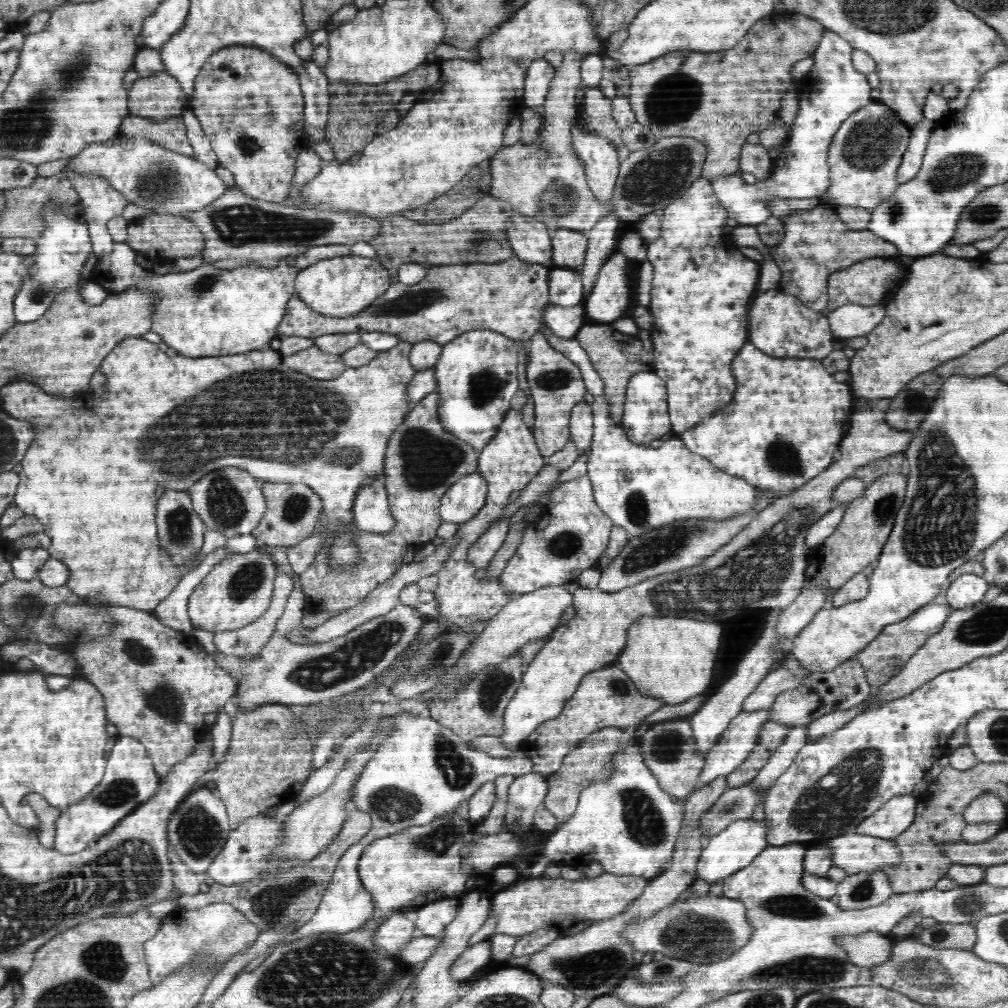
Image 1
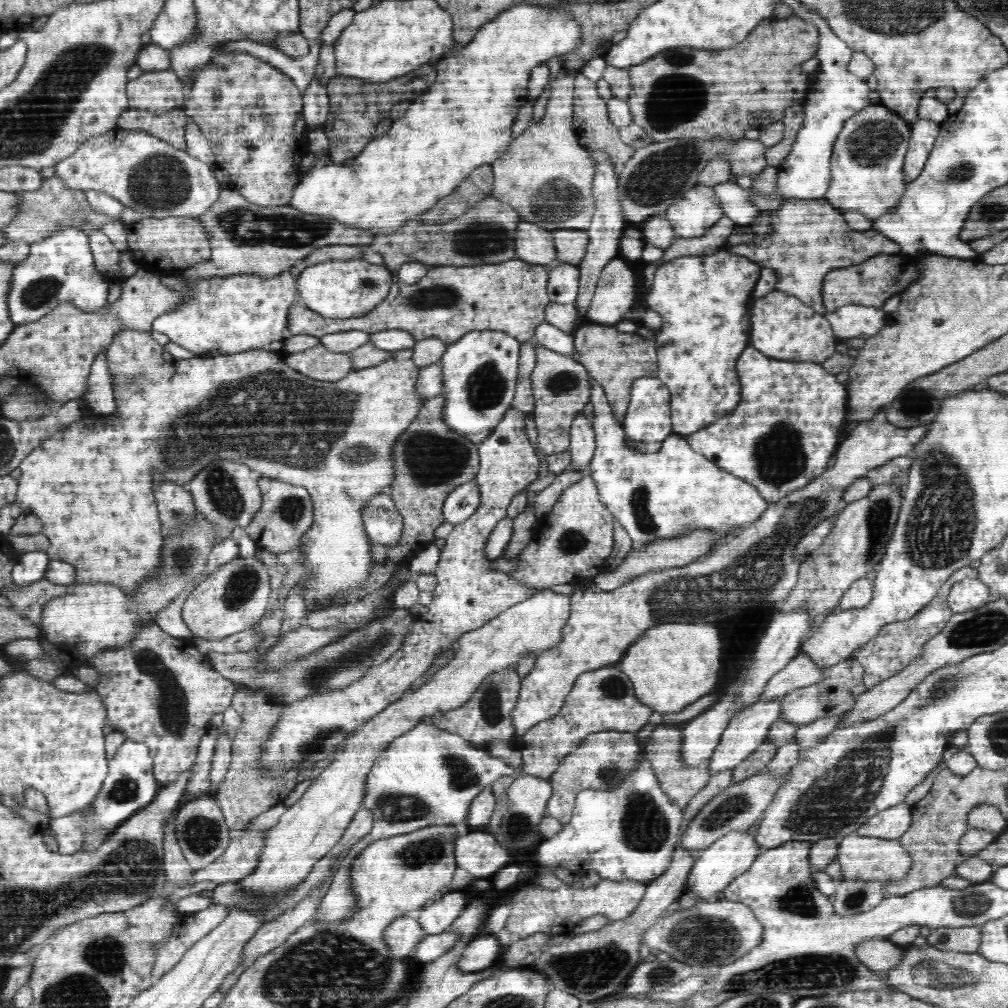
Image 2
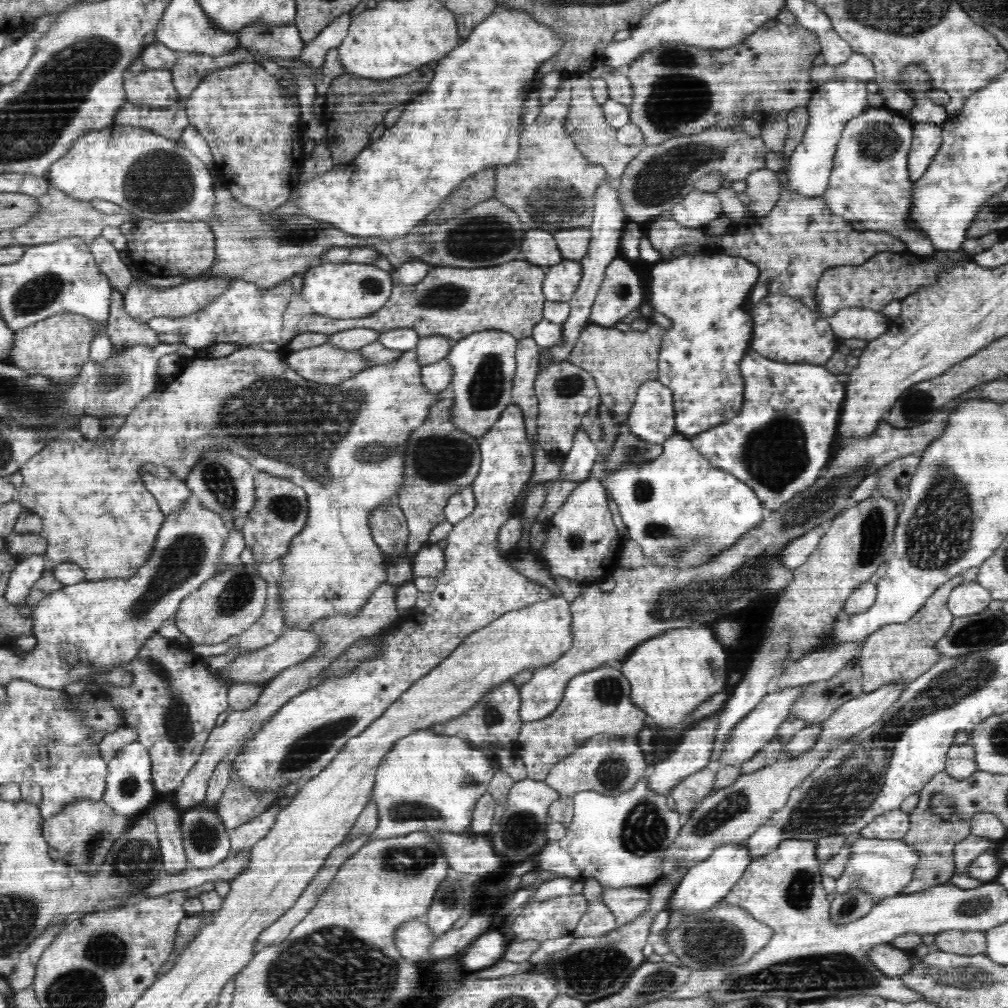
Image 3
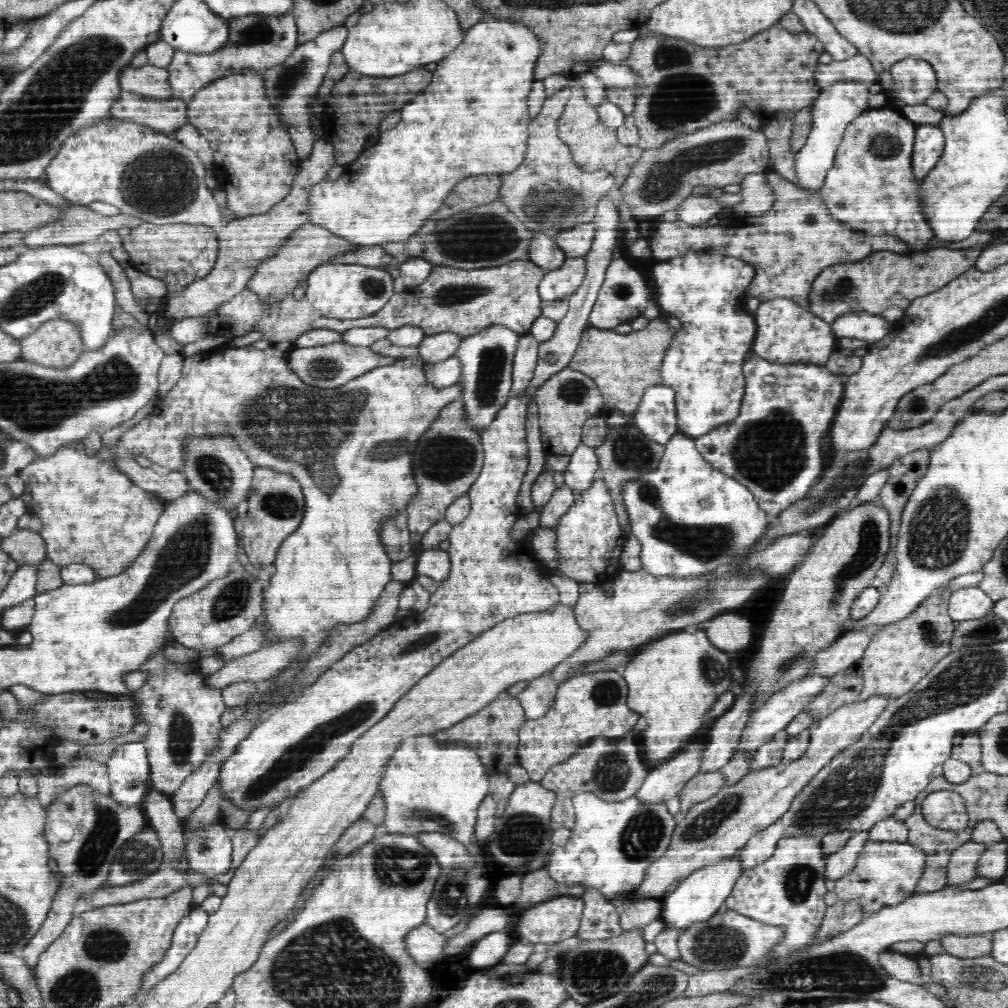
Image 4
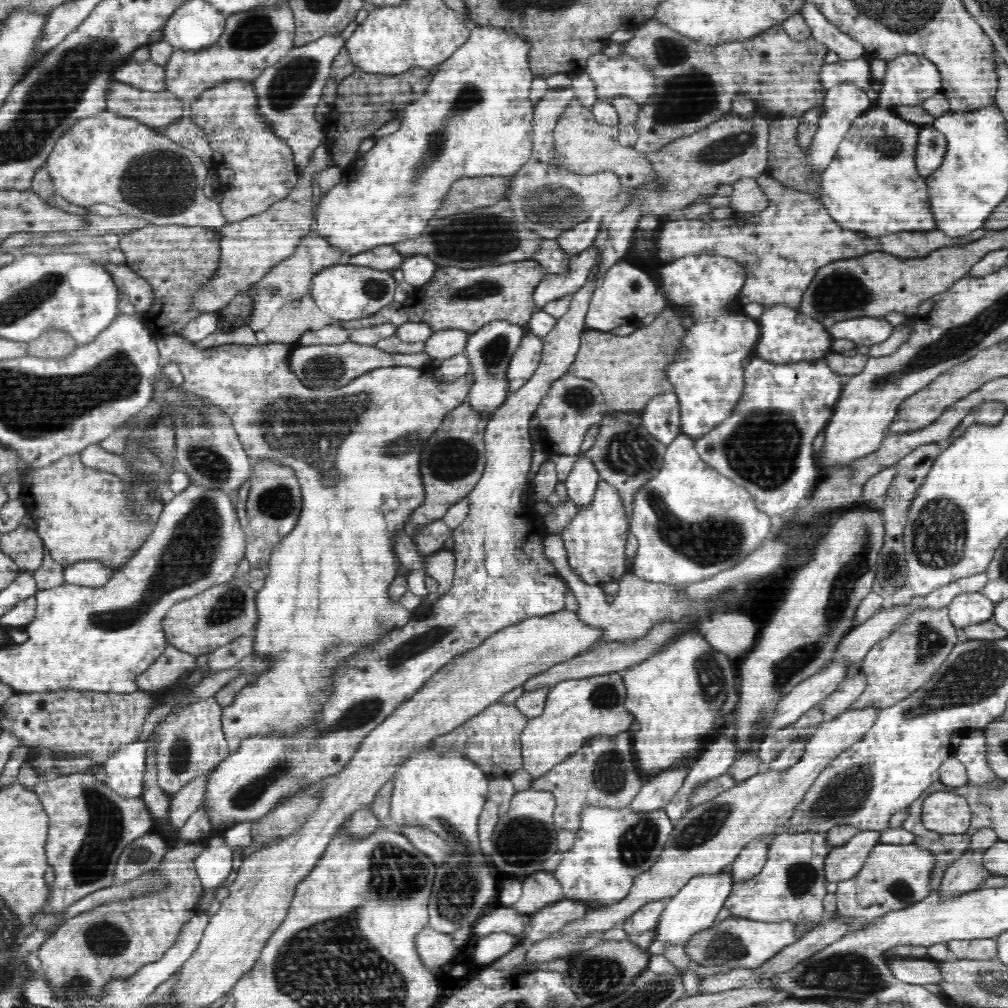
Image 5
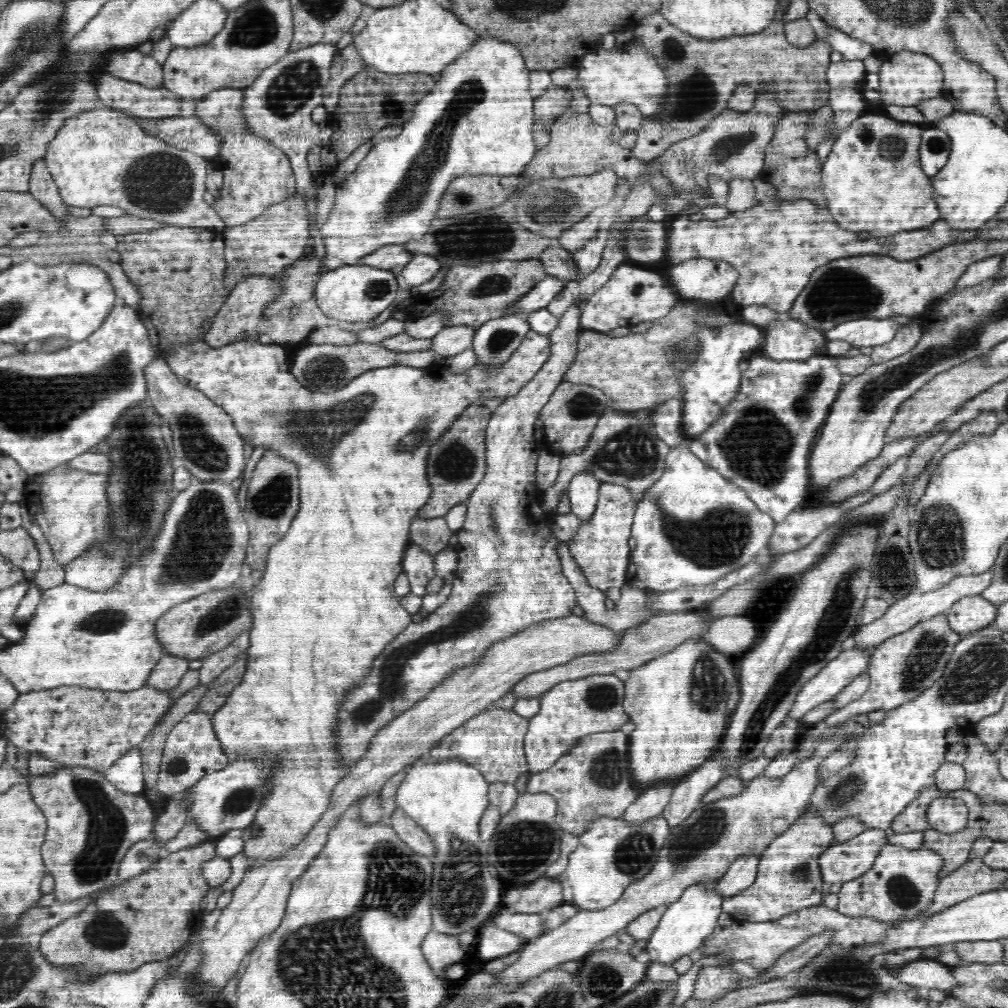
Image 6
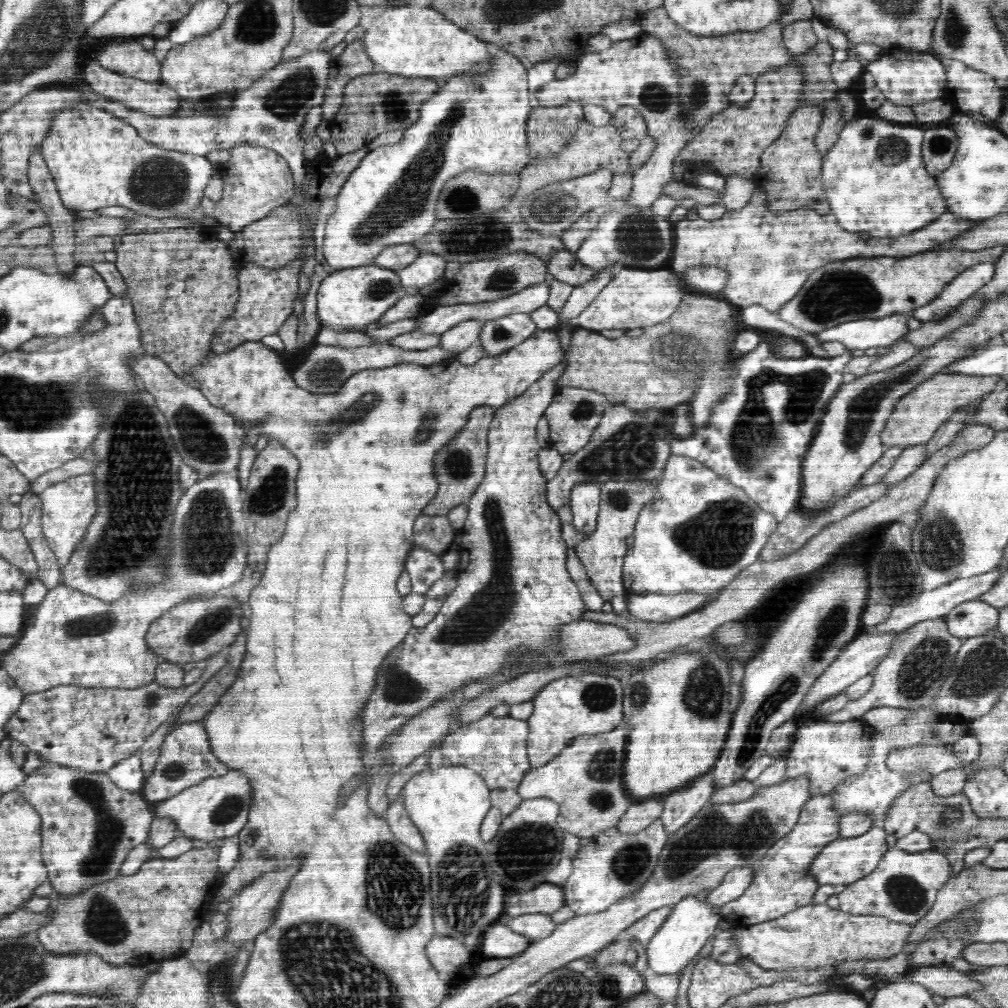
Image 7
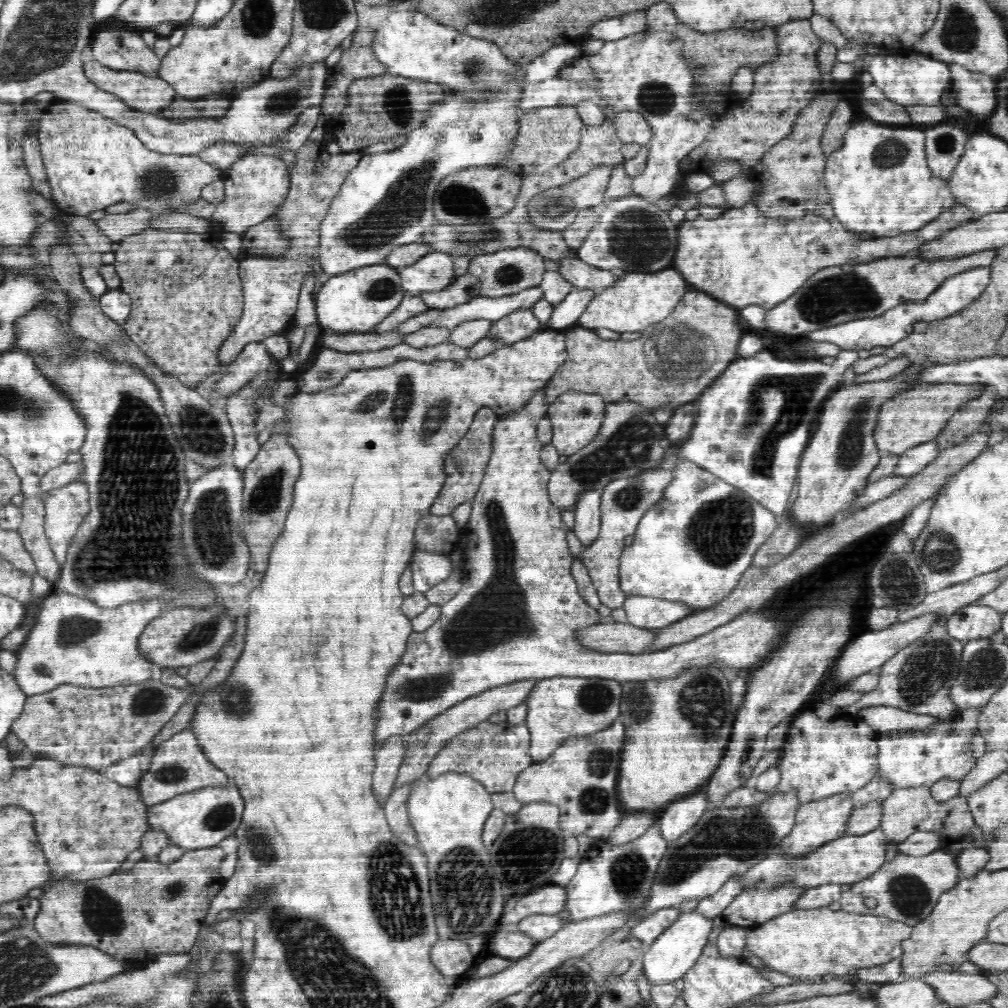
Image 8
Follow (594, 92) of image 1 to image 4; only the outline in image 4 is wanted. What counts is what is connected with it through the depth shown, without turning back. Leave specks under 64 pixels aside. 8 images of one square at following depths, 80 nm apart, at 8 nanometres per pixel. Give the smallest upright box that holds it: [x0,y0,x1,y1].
[558,80,643,185]

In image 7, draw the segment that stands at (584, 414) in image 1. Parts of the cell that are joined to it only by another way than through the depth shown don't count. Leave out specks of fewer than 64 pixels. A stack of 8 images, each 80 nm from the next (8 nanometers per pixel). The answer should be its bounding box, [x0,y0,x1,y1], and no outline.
[570,482,601,536]

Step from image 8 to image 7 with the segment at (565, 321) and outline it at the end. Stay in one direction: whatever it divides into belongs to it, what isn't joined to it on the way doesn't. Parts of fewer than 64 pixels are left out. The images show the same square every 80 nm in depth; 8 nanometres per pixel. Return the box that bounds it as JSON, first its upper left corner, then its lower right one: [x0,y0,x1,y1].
[559,265,614,324]

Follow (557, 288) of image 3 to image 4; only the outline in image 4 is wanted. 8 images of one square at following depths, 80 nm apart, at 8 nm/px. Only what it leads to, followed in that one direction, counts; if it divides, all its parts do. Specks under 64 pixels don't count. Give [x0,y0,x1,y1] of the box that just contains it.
[539,256,585,302]

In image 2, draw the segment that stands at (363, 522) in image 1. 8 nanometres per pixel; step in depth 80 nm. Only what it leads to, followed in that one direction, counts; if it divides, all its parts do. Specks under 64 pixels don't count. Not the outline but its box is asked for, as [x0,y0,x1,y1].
[362,491,402,548]

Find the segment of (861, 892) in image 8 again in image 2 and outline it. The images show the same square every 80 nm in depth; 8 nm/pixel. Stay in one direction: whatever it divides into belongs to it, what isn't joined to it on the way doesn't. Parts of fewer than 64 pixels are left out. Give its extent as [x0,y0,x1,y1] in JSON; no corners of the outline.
[836,832,911,888]

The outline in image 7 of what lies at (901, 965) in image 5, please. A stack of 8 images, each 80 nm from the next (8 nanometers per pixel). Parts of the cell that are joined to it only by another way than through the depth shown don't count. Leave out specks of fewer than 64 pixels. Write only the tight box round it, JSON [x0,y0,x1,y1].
[904,966,980,999]

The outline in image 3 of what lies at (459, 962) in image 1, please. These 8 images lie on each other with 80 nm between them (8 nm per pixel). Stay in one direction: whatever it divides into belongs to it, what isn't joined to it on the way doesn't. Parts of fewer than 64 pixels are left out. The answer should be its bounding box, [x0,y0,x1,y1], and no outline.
[462,930,507,972]

